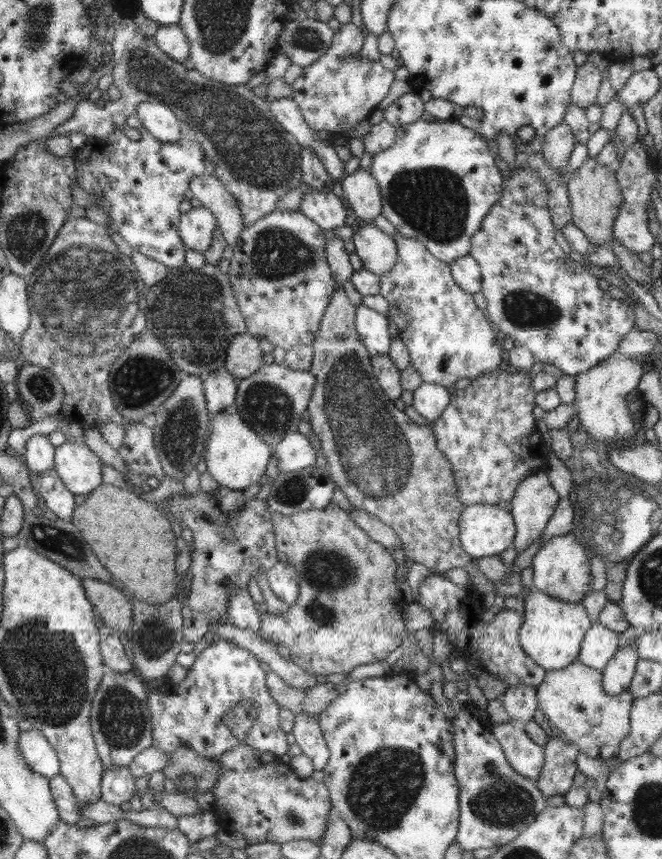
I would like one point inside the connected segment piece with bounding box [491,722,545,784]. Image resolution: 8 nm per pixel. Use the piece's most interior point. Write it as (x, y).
(524, 755)

